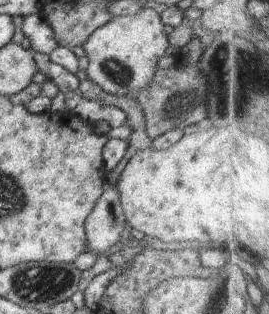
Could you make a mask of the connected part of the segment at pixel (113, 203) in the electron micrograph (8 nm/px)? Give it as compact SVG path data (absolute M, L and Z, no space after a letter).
M105 184L84 221L87 250L95 255L112 250L120 239L124 222L118 189L115 184Z

